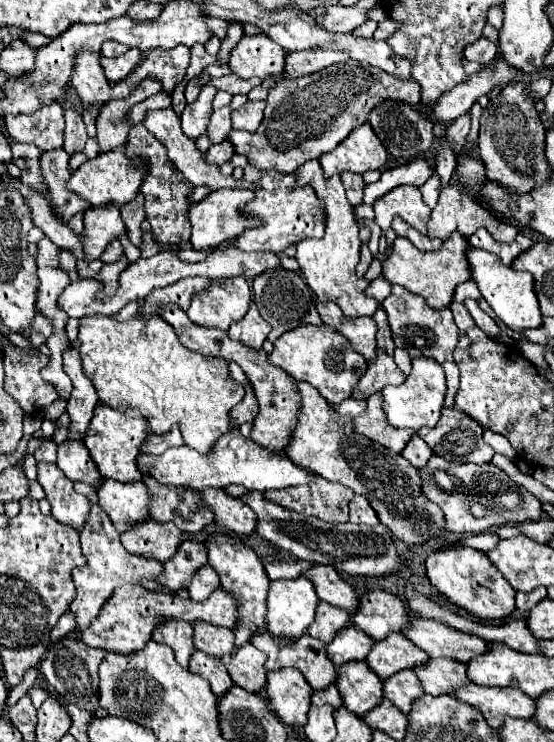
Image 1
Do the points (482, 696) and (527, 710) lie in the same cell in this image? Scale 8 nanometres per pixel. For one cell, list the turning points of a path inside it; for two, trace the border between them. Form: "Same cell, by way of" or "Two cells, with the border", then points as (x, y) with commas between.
Same cell, by way of (504, 702)

